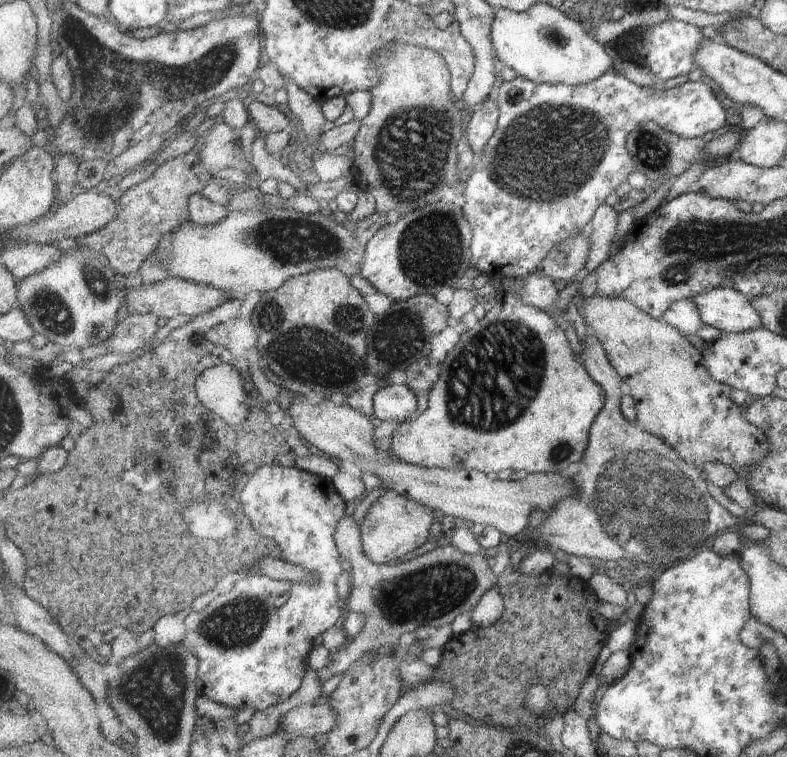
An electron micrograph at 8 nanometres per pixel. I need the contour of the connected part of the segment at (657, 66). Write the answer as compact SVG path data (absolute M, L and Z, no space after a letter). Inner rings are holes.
M672 17L656 28L645 27L630 31L613 45L618 49L621 57L627 58L640 66L650 68L652 73L657 76L657 86L660 86L662 83L672 80L672 78L690 74L695 69L694 56L696 56L700 44L705 38L700 29L700 27Z

